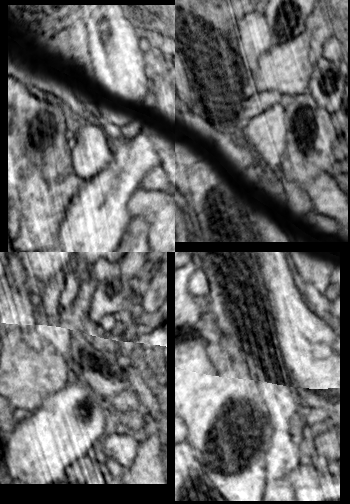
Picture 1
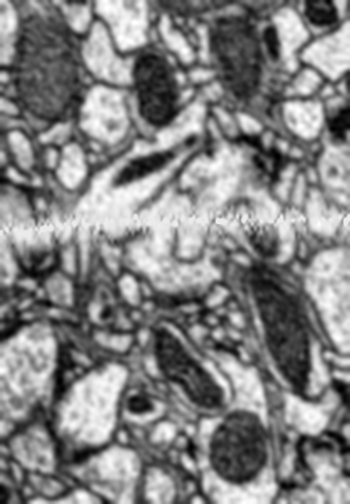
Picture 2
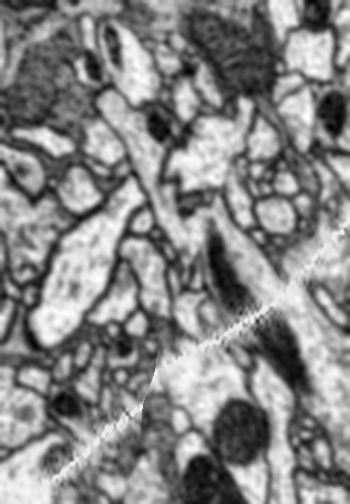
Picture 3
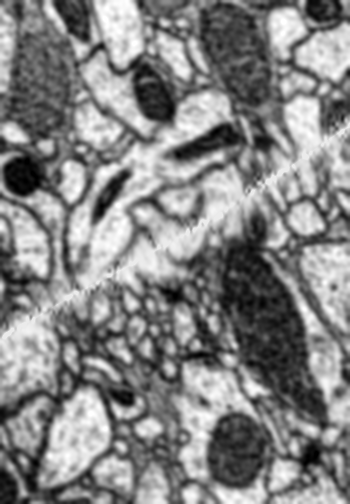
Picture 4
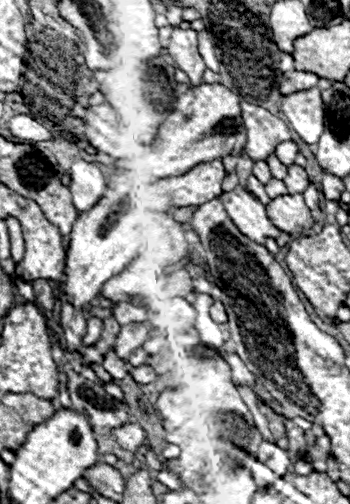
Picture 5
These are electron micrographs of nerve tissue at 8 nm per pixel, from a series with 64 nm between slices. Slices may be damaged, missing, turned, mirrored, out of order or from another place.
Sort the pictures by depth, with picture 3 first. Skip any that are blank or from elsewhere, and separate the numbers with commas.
3, 1, 5, 4, 2

